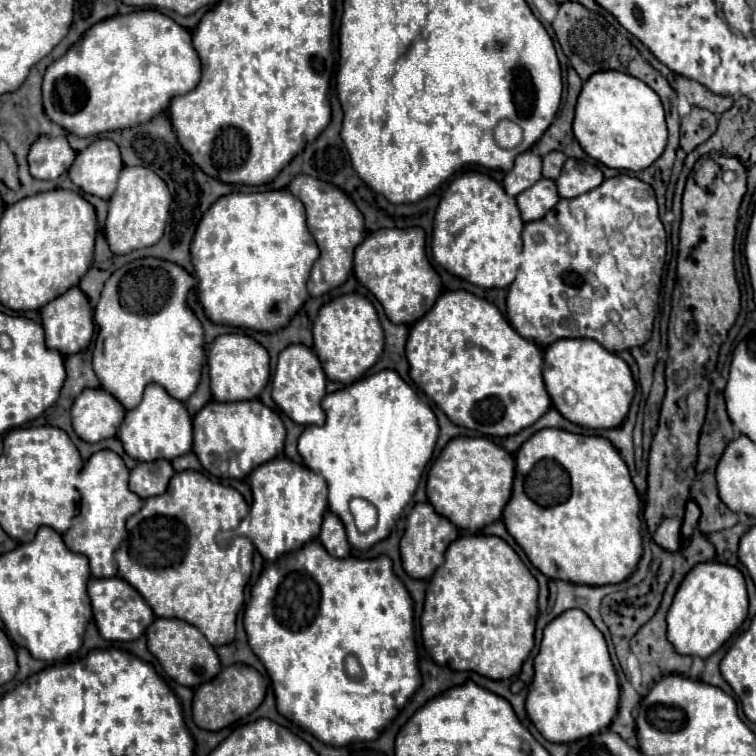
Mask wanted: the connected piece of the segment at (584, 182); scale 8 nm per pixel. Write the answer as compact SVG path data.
M568 159L566 165L564 165L564 173L556 179L556 185L558 185L560 197L572 199L572 197L578 197L582 193L592 191L602 181L604 181L604 175L598 167L586 165L582 161Z

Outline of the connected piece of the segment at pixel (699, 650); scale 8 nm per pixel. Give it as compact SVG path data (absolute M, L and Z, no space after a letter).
M718 561L698 563L682 581L674 603L666 615L668 641L680 655L706 659L718 651L748 615L748 595L742 573Z

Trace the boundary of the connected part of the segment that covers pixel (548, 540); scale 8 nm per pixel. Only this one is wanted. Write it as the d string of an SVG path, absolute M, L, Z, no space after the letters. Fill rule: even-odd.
M542 429L534 433L516 453L516 475L512 497L504 507L502 521L514 541L524 549L532 565L550 579L576 585L616 585L626 581L640 557L640 499L630 479L624 459L604 437L576 435L562 429Z

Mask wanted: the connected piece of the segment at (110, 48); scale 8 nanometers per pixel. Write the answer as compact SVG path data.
M144 9L96 23L64 57L48 65L42 105L52 123L78 137L88 137L152 121L172 97L192 91L198 81L200 59L192 49L190 31L160 11Z

